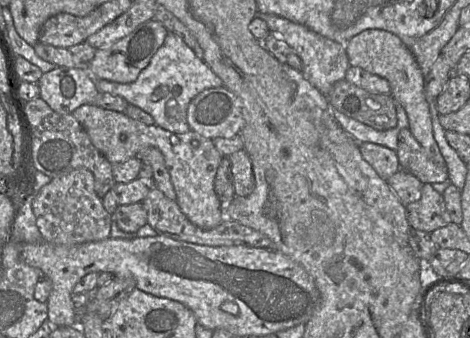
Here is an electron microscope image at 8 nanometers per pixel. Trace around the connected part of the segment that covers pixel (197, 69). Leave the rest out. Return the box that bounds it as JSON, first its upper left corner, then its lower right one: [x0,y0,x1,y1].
[95,32,223,133]

